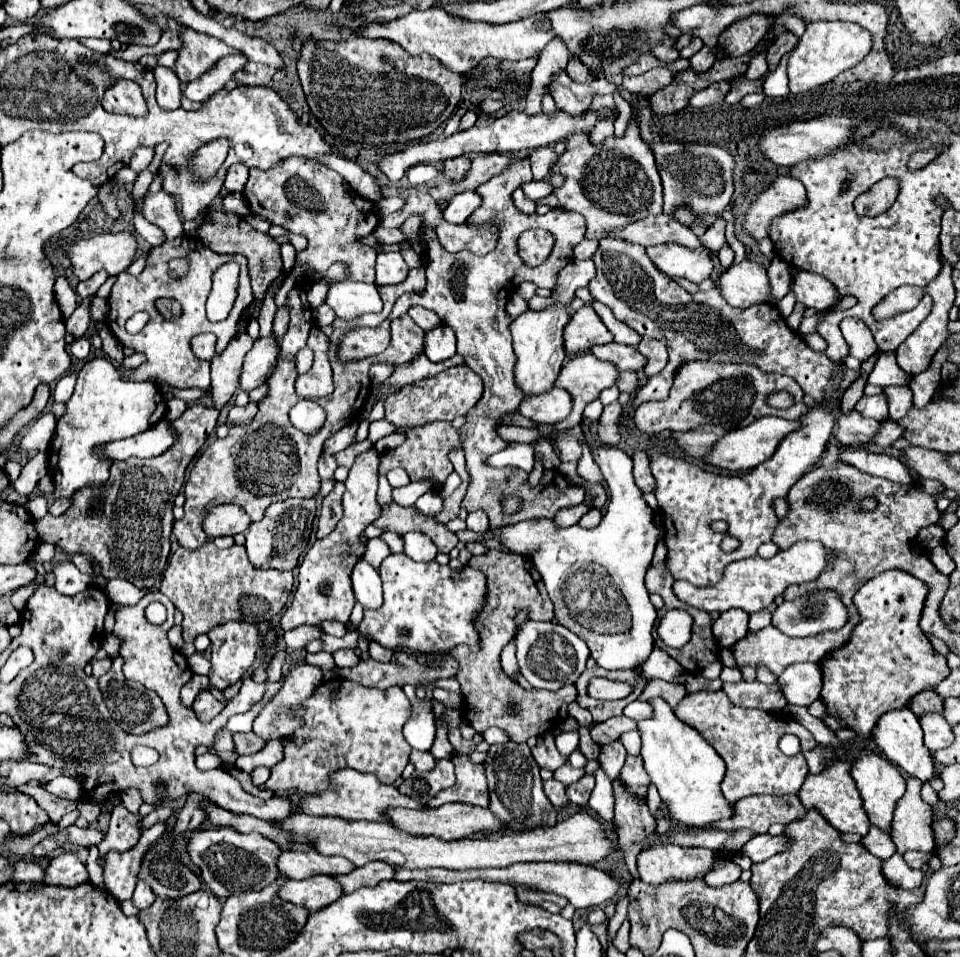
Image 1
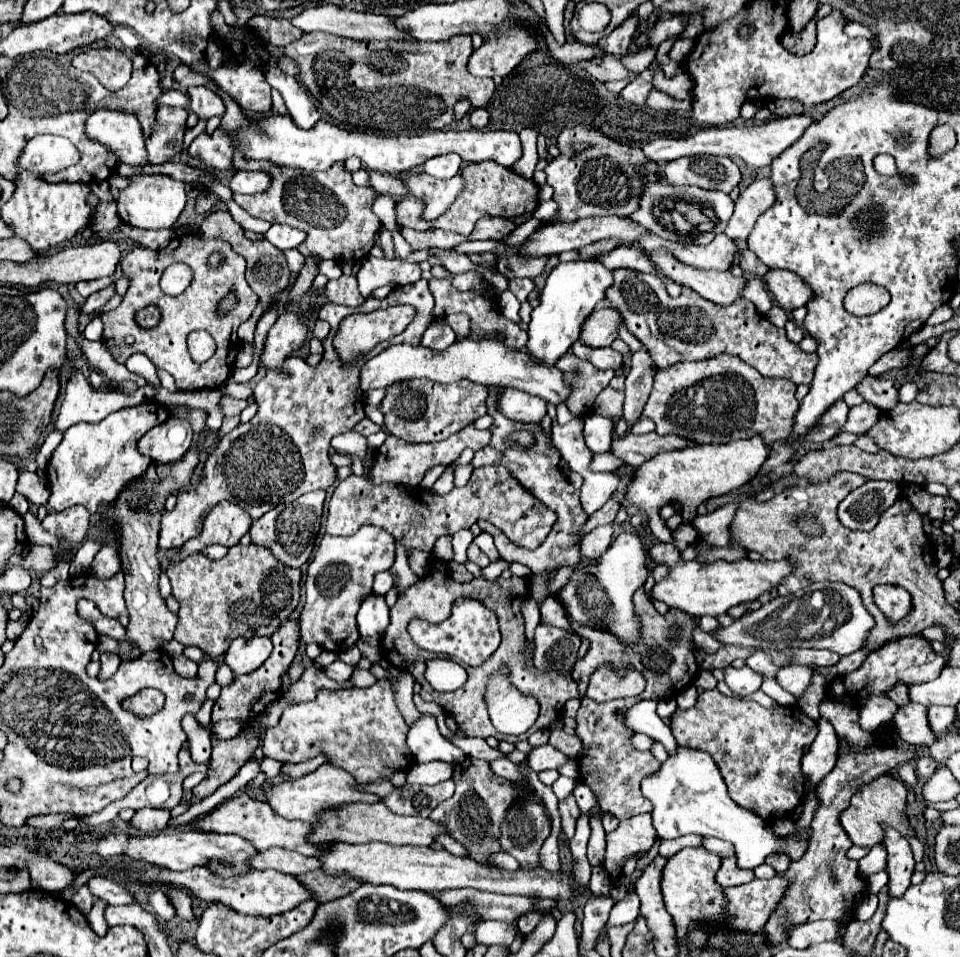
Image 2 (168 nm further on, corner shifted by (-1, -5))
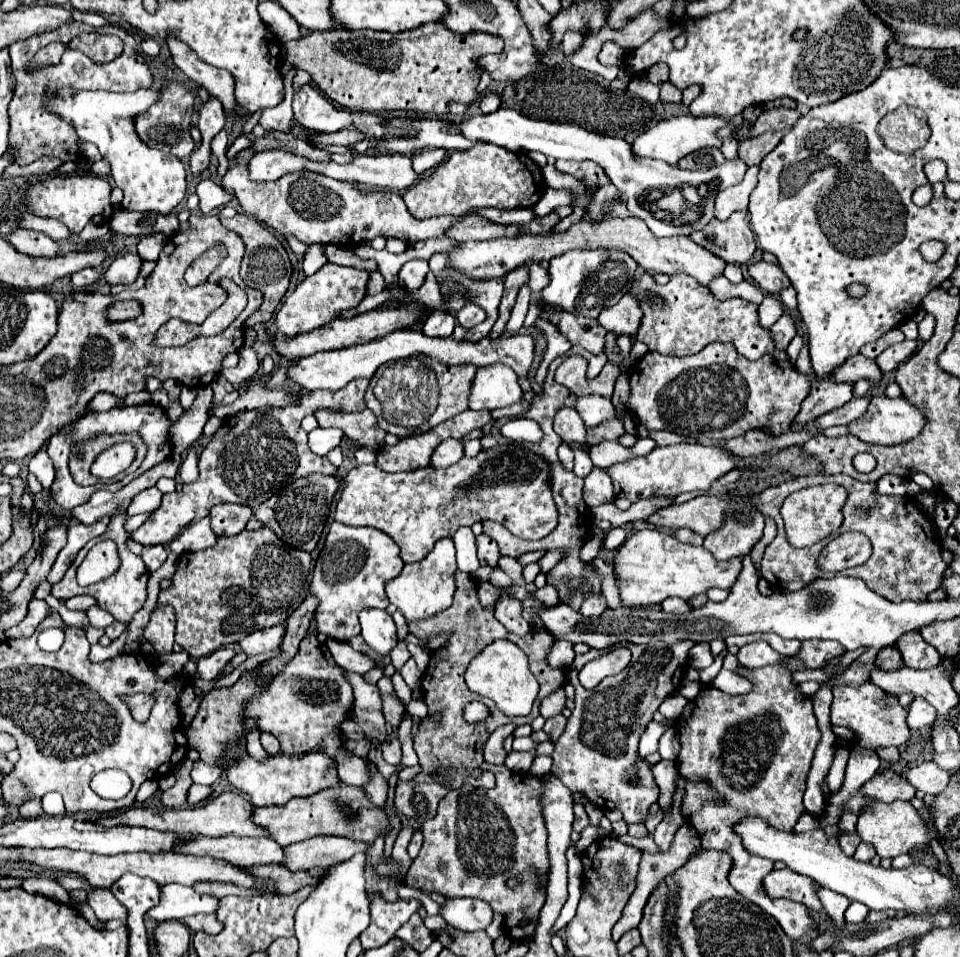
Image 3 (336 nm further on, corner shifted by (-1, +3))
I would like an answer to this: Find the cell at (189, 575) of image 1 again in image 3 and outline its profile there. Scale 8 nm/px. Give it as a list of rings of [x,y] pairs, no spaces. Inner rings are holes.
[[[258,528],[254,532],[240,532],[230,538],[218,538],[216,546],[200,552],[180,554],[178,570],[172,578],[168,590],[160,590],[158,602],[172,604],[176,612],[176,642],[192,656],[202,658],[218,648],[236,644],[250,632],[258,628],[276,626],[286,622],[286,618],[302,604],[308,596],[308,574],[310,574],[310,554],[286,546],[270,528]]]

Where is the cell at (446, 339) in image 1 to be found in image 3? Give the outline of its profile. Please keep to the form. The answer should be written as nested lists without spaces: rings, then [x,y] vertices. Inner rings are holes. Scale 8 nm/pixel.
[[[432,310],[432,314],[428,316],[428,320],[422,326],[422,332],[426,336],[452,336],[456,326],[454,316],[450,316],[448,312],[442,310]]]

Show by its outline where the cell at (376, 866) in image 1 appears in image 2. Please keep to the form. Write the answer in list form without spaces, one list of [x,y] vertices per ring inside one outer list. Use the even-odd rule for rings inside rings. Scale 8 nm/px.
[[[320,870],[300,874],[298,882],[304,884],[320,904],[344,898],[360,886],[358,880],[350,880],[348,876],[330,876]]]

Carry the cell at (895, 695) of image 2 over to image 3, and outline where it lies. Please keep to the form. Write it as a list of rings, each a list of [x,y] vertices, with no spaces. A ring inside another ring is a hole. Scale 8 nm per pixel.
[[[896,646],[882,648],[882,650],[878,652],[876,666],[878,666],[878,668],[882,668],[882,670],[890,670],[890,672],[892,672],[892,670],[898,670],[900,666],[904,666],[904,664],[902,664],[902,656],[900,656],[898,648],[896,648]]]

